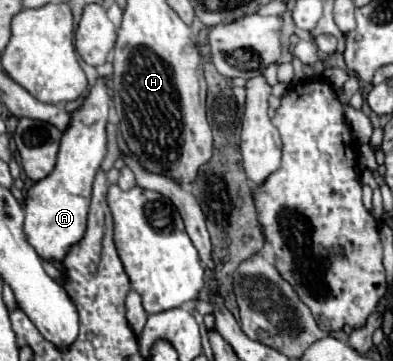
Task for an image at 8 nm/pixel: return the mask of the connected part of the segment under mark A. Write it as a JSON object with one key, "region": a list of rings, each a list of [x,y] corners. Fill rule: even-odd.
{"region":[[[101,78],[91,88],[91,94],[85,100],[85,104],[77,112],[73,112],[69,130],[65,130],[61,138],[61,148],[59,148],[59,156],[53,172],[47,178],[35,182],[27,190],[23,232],[27,242],[39,254],[39,258],[47,262],[63,262],[71,246],[81,242],[85,234],[87,210],[91,200],[91,184],[93,184],[95,172],[99,170],[107,154],[107,134],[105,134],[107,112],[109,112],[107,82]]]}

